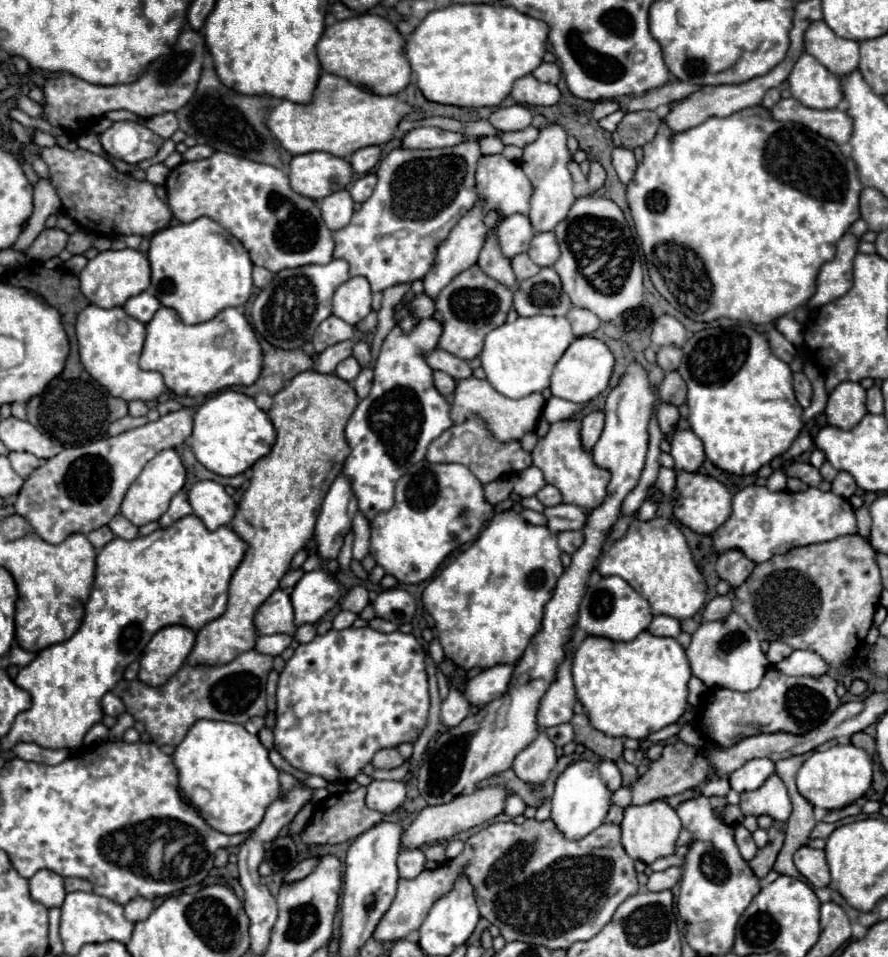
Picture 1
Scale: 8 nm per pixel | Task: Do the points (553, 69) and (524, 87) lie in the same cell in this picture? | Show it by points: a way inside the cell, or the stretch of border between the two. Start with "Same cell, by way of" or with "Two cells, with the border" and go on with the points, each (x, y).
Two cells, with the border (531, 74), (537, 80), (539, 80), (539, 82), (559, 85)

